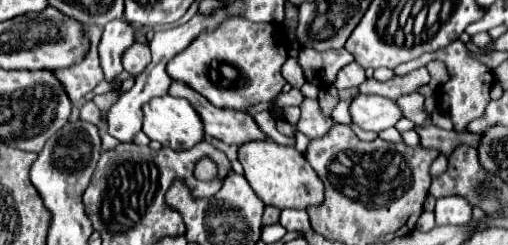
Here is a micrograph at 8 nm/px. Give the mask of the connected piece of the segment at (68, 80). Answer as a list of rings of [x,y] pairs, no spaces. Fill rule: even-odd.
[[[88,27],[88,35],[92,39],[92,47],[84,59],[84,63],[72,65],[68,69],[62,69],[56,73],[60,81],[64,81],[64,87],[68,91],[68,97],[74,105],[84,101],[84,95],[90,93],[100,81],[104,81],[104,73],[100,71],[98,55],[96,55],[96,43],[100,41],[100,27]]]

